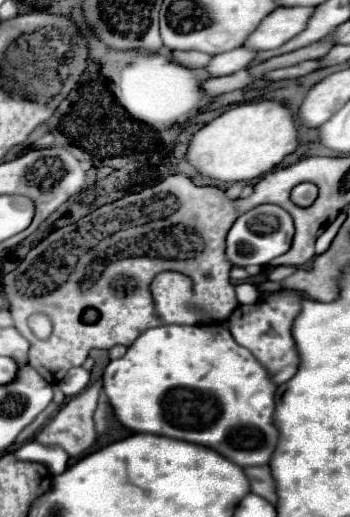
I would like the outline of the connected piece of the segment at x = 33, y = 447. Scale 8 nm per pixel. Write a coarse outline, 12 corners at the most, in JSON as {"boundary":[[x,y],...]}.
{"boundary":[[26,443],[22,461],[38,461],[52,475],[68,467],[68,454],[57,446]]}

